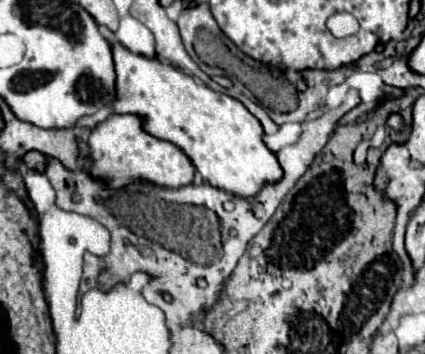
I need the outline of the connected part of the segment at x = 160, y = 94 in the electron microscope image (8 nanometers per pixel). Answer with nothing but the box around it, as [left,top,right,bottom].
[111,42,283,198]

